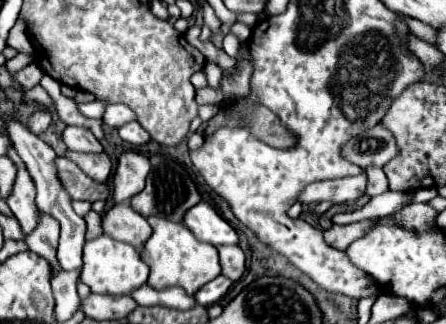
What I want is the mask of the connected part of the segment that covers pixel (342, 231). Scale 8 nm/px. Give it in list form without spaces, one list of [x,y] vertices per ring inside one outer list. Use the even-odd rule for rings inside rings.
[[[361,221],[361,223],[351,223],[351,225],[333,225],[331,229],[323,231],[323,239],[329,241],[329,247],[345,251],[353,239],[363,237],[371,227],[375,227],[375,221]]]

